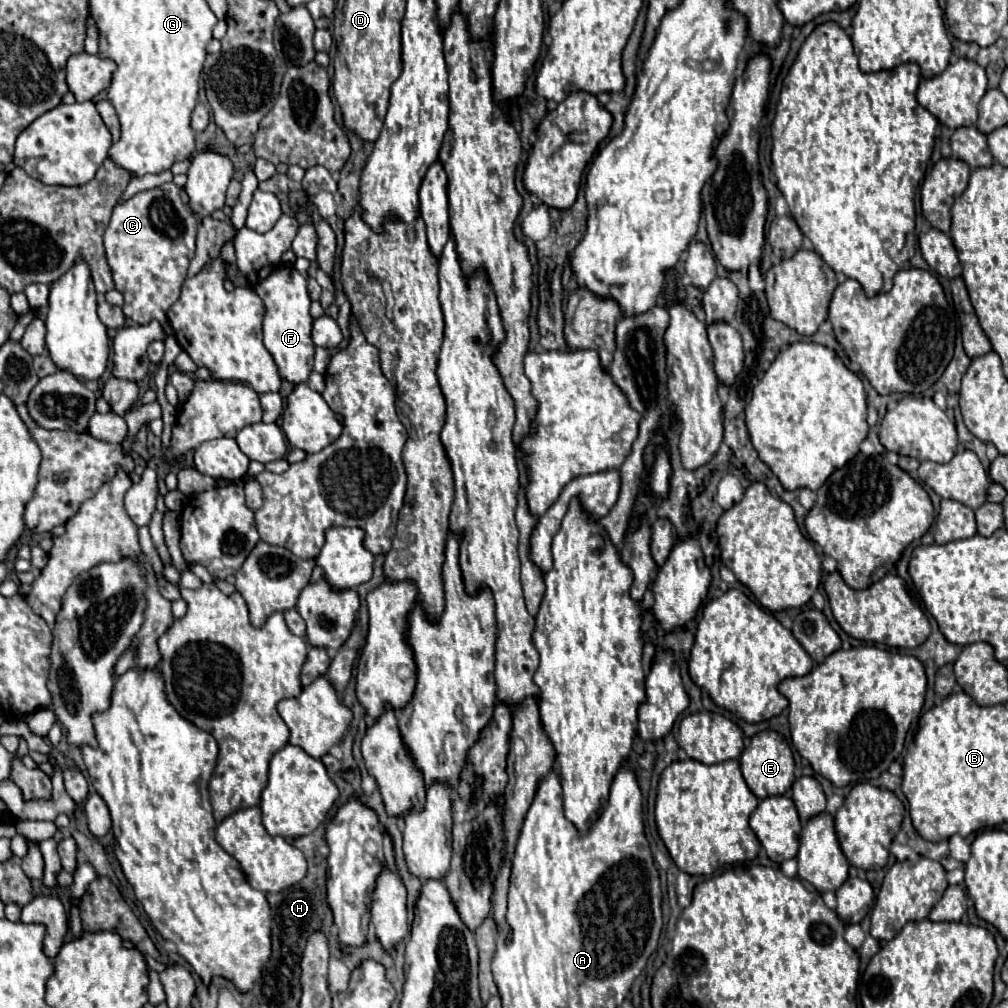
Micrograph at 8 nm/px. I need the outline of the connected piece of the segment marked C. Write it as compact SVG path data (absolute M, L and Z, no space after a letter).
M175 183L141 191L129 201L115 205L105 231L105 253L115 289L123 293L123 313L137 325L157 319L163 323L167 309L177 301L187 267L195 257L195 237L199 221L181 201Z

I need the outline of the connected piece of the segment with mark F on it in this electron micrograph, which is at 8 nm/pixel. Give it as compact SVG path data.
M279 265L273 273L255 287L255 293L263 299L265 317L263 317L263 337L265 347L273 355L279 375L291 383L307 381L309 373L313 371L313 355L315 345L311 341L311 323L313 317L309 315L309 293L307 293L307 277L295 271L293 265Z

